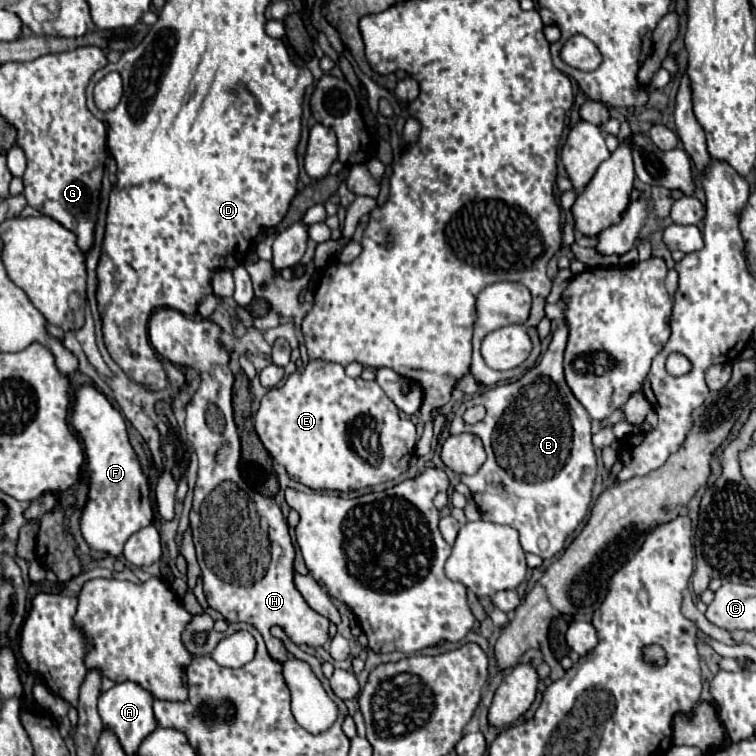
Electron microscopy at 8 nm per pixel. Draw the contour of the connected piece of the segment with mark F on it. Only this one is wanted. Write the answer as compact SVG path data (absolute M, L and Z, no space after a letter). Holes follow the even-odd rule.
M83 384L75 390L75 404L71 414L71 426L79 434L87 450L89 470L89 494L83 508L79 528L89 548L107 552L107 556L121 556L125 546L125 524L129 536L137 530L153 524L153 504L149 496L149 480L141 468L141 462L129 442L125 420L117 408L99 392L93 384ZM127 494L127 502L125 502ZM127 510L127 514L125 514Z

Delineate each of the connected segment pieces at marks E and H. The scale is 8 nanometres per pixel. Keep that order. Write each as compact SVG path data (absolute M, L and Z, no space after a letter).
M311 360L303 372L295 372L283 382L283 386L271 388L263 396L255 414L255 430L271 458L287 470L289 478L313 490L337 492L359 490L397 478L409 468L407 464L415 454L417 442L415 424L409 418L399 416L397 406L387 398L381 386L377 386L377 382L349 378L341 364L325 360Z
M259 492L249 494L249 498L253 498L253 506L257 506L257 510L261 510L261 518L265 518L265 522L269 522L269 538L273 538L273 562L269 562L269 574L265 574L265 578L261 578L261 582L253 582L253 586L245 586L245 590L241 590L241 586L229 586L229 582L221 582L221 578L217 578L217 574L213 574L213 570L209 570L209 566L205 566L205 558L201 558L201 542L195 542L207 602L213 610L221 612L229 622L247 622L247 624L255 626L263 636L269 632L271 626L281 626L295 644L307 644L313 648L323 646L329 638L329 620L325 616L317 614L315 610L311 610L309 604L301 598L299 590L293 584L295 550L293 550L293 544L289 538L287 522L283 518L279 506L271 498L267 498Z

